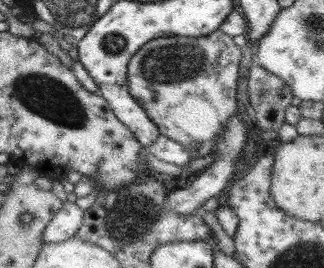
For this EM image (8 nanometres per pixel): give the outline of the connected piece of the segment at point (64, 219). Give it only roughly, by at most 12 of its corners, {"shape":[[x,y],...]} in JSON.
{"shape":[[69,200],[43,230],[43,246],[74,237],[84,209]]}

